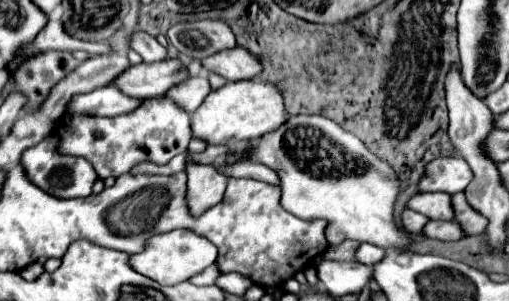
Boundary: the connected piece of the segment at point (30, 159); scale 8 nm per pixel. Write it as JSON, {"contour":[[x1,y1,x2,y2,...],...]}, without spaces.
{"contour":[[49,135,41,143,23,151,21,165,25,167,27,177,37,187,41,187,43,191,47,191,49,195,59,197,59,199,75,199,75,197,91,195,91,187,97,179,91,163,87,163,85,159,77,159,77,157,63,157,63,155,55,153,55,147,57,147,57,139,55,139,55,135]]}

